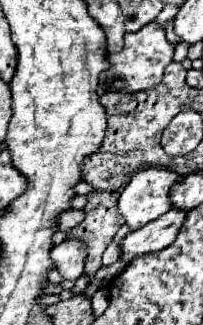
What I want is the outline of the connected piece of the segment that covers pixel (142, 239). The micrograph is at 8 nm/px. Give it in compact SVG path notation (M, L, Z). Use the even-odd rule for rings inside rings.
M168 210L162 214L162 218L156 218L154 222L146 224L140 230L128 232L128 236L122 240L122 260L132 260L136 256L148 254L148 252L158 252L166 246L170 246L186 218L186 210Z

